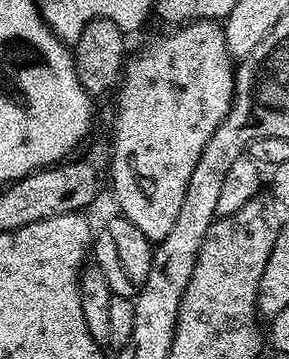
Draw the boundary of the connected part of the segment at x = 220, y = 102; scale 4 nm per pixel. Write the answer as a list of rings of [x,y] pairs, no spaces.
[[[191,21],[188,25],[171,28],[163,37],[154,37],[138,54],[127,60],[117,86],[118,114],[114,117],[114,154],[108,157],[108,177],[114,180],[114,197],[118,200],[121,216],[128,220],[152,243],[168,235],[180,203],[184,203],[184,191],[188,191],[188,179],[196,168],[196,159],[212,131],[220,127],[224,115],[228,115],[234,98],[235,62],[226,46],[226,30],[217,21]]]

